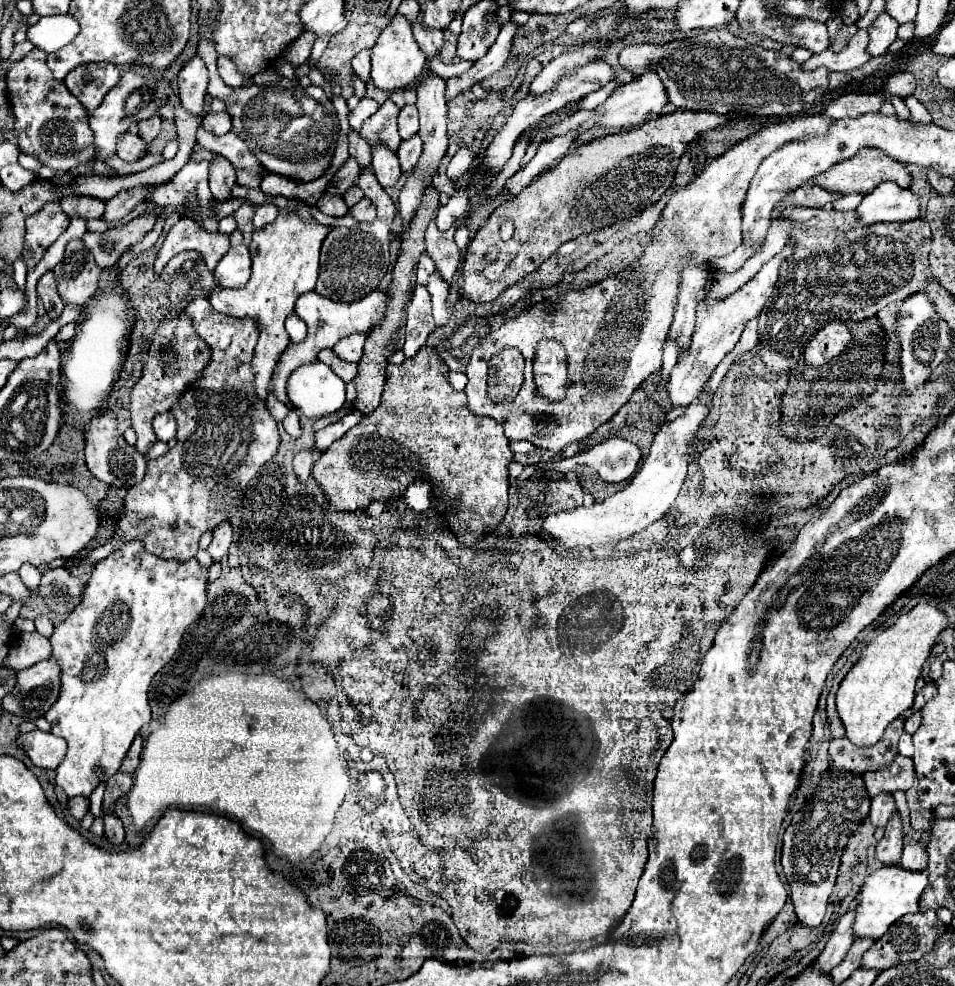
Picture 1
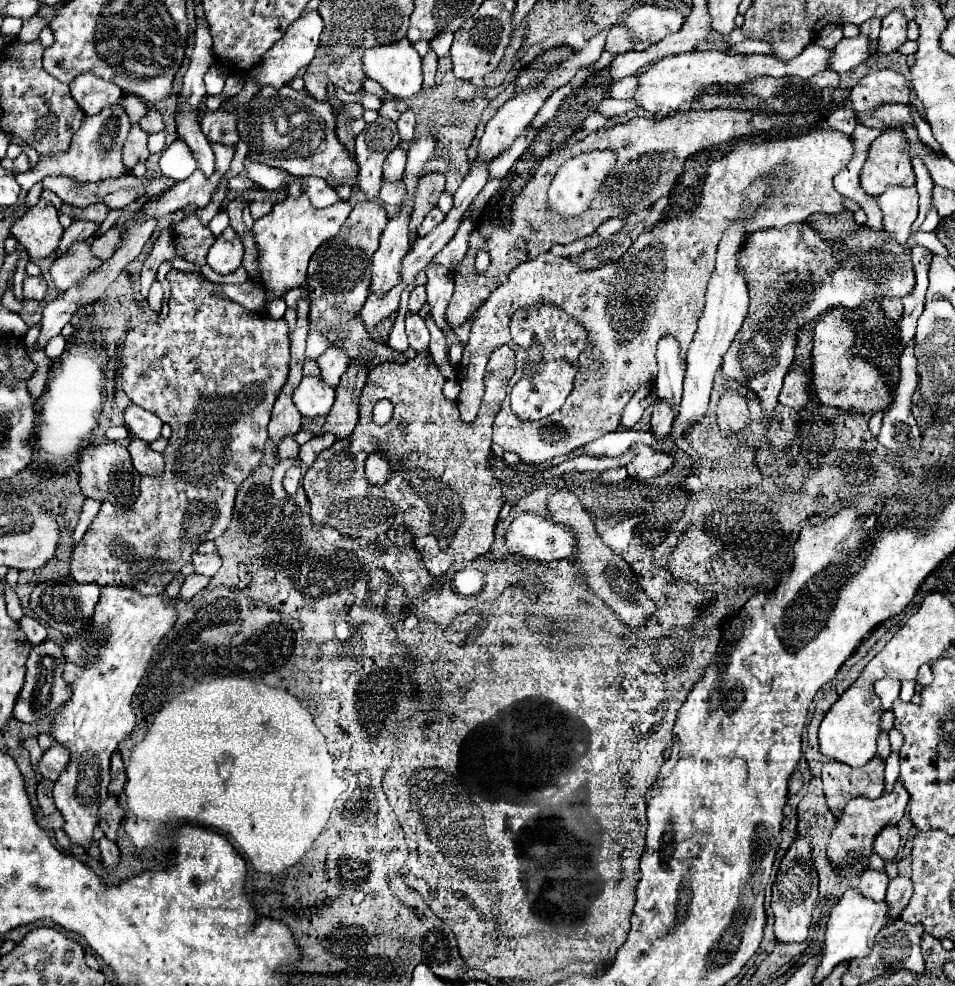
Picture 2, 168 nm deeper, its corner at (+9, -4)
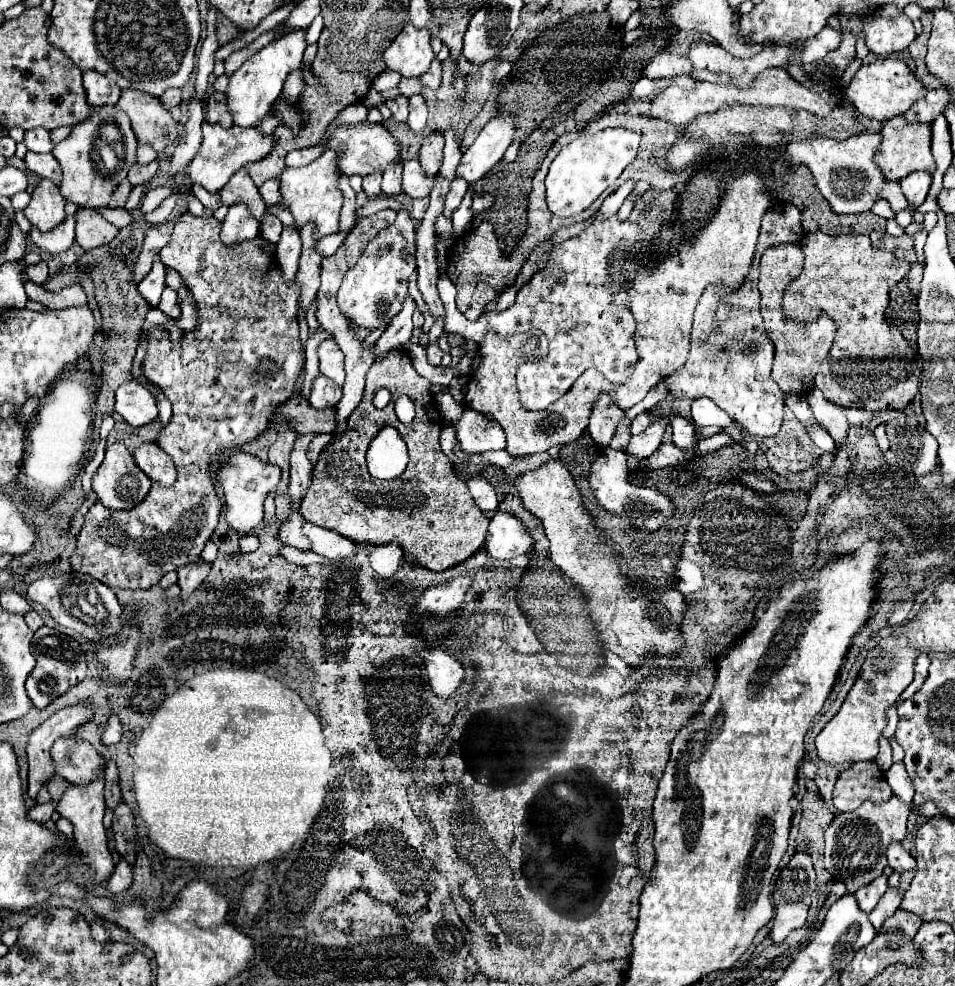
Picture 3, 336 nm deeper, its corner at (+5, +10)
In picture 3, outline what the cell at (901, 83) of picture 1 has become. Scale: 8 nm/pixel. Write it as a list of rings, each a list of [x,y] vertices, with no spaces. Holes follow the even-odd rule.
[[[877,58],[871,64],[863,64],[851,78],[845,98],[871,120],[887,120],[907,112],[927,92],[927,86],[911,72],[911,68],[899,58]]]

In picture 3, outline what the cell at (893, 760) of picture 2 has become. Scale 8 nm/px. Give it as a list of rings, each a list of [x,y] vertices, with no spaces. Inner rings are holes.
[[[899,762],[899,764],[893,764],[887,772],[885,772],[885,780],[887,784],[891,786],[893,794],[903,800],[905,804],[911,804],[913,802],[913,784],[911,784],[911,778],[907,776],[905,772],[905,766]]]

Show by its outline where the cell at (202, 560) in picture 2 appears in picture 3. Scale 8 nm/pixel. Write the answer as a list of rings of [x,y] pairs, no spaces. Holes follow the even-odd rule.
[[[203,564],[203,566],[183,566],[183,568],[179,568],[177,570],[177,574],[179,574],[177,584],[181,588],[181,594],[179,596],[181,598],[187,598],[207,578],[209,570],[211,570],[209,564]]]

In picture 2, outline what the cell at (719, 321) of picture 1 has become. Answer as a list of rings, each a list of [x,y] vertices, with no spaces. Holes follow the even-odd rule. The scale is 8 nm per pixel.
[[[657,398],[653,404],[653,414],[651,414],[651,430],[657,436],[667,436],[667,432],[671,432],[673,420],[675,420],[675,412],[671,410],[669,402],[663,398]]]

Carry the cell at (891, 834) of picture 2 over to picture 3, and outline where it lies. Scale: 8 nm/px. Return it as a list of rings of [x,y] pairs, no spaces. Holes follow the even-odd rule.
[[[891,844],[889,846],[889,850],[887,850],[887,860],[889,860],[889,866],[895,870],[895,872],[899,872],[899,874],[903,874],[903,872],[909,872],[909,870],[915,870],[915,858],[909,854],[909,852],[905,852],[905,848],[901,846],[901,844]]]

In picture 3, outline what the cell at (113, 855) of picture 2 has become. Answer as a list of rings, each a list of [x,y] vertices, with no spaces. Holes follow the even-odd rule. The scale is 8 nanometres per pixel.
[[[119,858],[117,866],[115,866],[115,872],[111,874],[111,878],[107,882],[107,890],[111,894],[121,894],[121,892],[125,892],[131,886],[131,882],[133,882],[131,866],[123,858]]]

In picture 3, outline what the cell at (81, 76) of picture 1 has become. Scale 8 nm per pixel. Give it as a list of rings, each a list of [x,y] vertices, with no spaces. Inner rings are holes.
[[[95,70],[83,72],[83,86],[89,106],[113,106],[119,100],[119,86]]]

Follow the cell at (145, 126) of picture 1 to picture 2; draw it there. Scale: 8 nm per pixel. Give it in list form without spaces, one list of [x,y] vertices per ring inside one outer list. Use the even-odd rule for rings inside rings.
[[[149,108],[149,112],[139,120],[139,126],[147,132],[147,134],[155,134],[155,132],[163,132],[163,120],[159,110]]]

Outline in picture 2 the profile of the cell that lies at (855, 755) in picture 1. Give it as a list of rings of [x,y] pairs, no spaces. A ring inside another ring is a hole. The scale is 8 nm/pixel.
[[[875,754],[865,766],[851,768],[837,760],[829,760],[821,770],[823,790],[827,796],[827,806],[831,812],[839,814],[847,800],[855,796],[877,798],[885,788],[885,762]]]

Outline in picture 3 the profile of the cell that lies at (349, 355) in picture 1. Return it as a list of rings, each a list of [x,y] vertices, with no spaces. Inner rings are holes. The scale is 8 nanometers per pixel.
[[[333,338],[321,342],[319,358],[321,358],[321,374],[337,384],[343,384],[343,352],[339,350]]]

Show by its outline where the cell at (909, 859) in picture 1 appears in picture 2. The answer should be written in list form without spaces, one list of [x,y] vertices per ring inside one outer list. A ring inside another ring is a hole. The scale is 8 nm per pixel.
[[[899,874],[899,876],[895,876],[895,878],[889,882],[885,902],[893,908],[893,912],[891,912],[893,918],[897,918],[897,916],[901,914],[903,906],[909,902],[911,894],[913,894],[913,880],[911,880],[911,878]]]

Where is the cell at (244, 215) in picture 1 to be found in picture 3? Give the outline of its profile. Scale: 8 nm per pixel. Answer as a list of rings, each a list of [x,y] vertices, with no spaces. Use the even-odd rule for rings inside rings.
[[[241,168],[223,188],[221,188],[221,200],[223,204],[235,204],[235,202],[245,202],[249,210],[255,214],[257,220],[263,218],[265,210],[263,208],[263,198],[257,192],[257,186],[253,184],[251,176],[247,174],[245,168]]]

